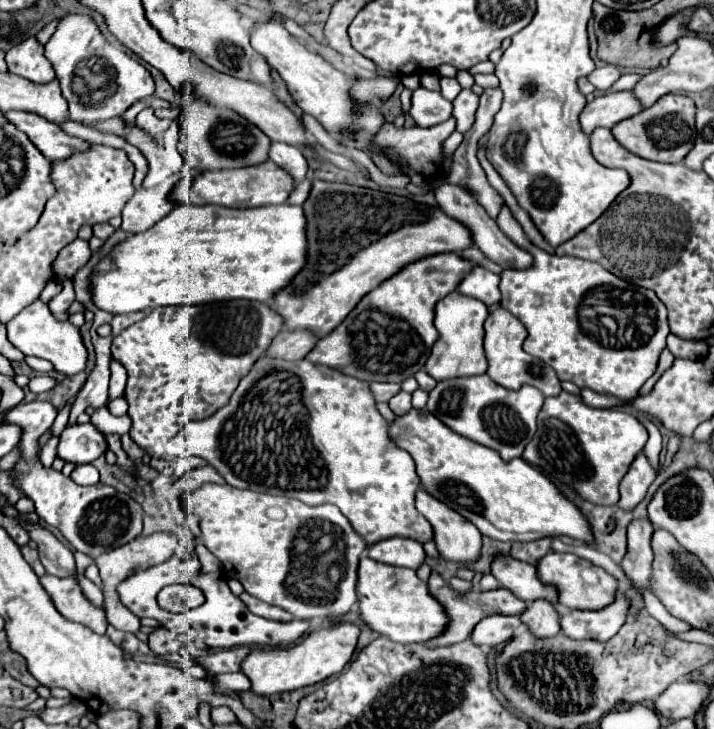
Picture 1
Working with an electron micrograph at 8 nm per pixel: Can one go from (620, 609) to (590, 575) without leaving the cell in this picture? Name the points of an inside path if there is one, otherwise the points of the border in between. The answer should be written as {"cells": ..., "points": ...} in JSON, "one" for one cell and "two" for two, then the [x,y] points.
{"cells":"two","points":[[564,611],[597,611],[600,609],[604,609],[604,607],[608,607],[610,603],[613,603],[615,601],[615,594],[617,588],[619,587]]}

